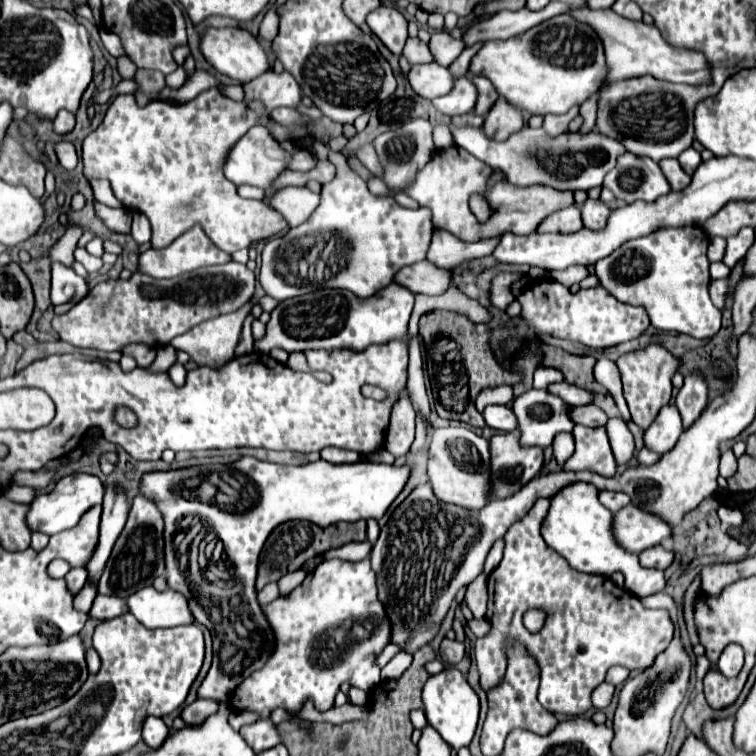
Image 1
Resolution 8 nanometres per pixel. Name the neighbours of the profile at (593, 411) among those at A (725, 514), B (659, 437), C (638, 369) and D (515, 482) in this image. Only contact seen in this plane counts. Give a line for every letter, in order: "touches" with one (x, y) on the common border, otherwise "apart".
A: apart
B: apart
C: apart
D: apart

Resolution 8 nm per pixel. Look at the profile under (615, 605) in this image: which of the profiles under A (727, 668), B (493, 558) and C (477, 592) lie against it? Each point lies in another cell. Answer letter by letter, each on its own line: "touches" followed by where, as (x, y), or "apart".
A: apart
B: touches (502, 556)
C: touches (488, 596)

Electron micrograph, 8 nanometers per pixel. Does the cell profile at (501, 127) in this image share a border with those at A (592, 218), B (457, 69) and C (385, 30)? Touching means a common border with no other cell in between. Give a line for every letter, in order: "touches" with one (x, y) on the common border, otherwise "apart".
A: apart
B: apart
C: apart

